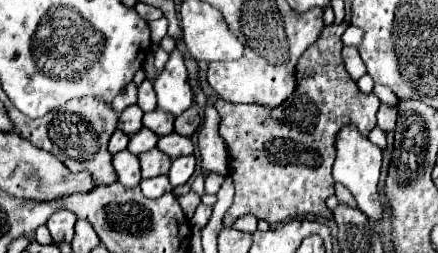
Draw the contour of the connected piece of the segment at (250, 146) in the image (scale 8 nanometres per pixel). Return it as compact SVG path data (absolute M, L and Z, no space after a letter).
M347 22L337 26L331 24L323 30L321 38L299 60L297 90L287 102L283 102L275 110L257 104L231 104L225 100L215 102L215 108L221 116L219 132L231 152L229 170L235 184L235 198L231 208L225 212L223 226L231 226L243 214L255 214L257 218L263 218L269 224L279 224L287 218L303 214L331 218L331 210L325 206L325 200L335 192L331 178L331 166L335 160L335 134L345 124L355 124L363 134L369 134L369 130L373 130L377 124L375 114L381 104L375 94L363 94L343 66L341 34L347 26Z

